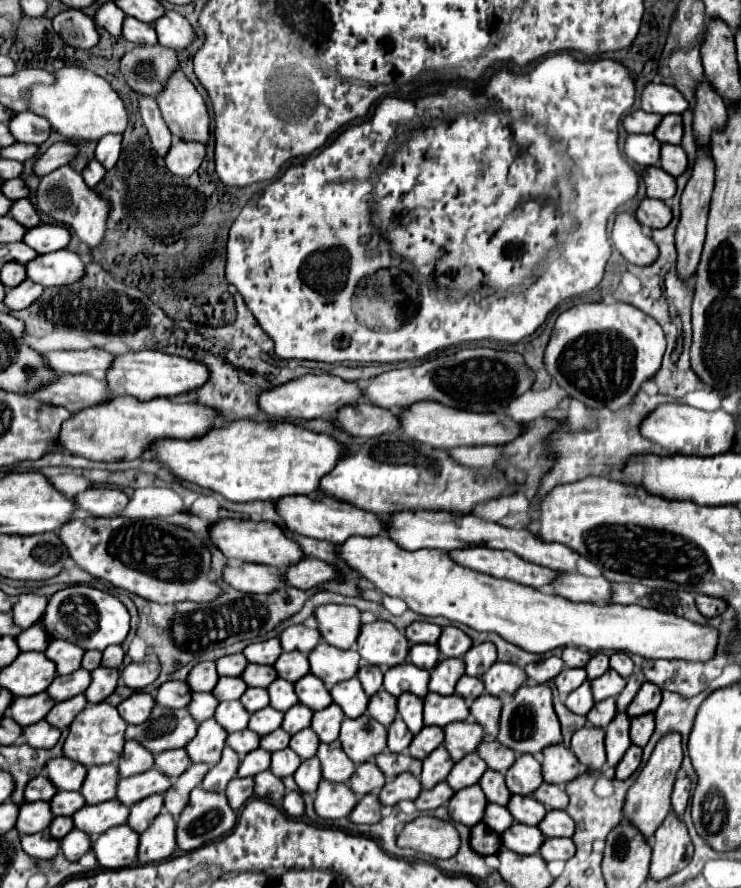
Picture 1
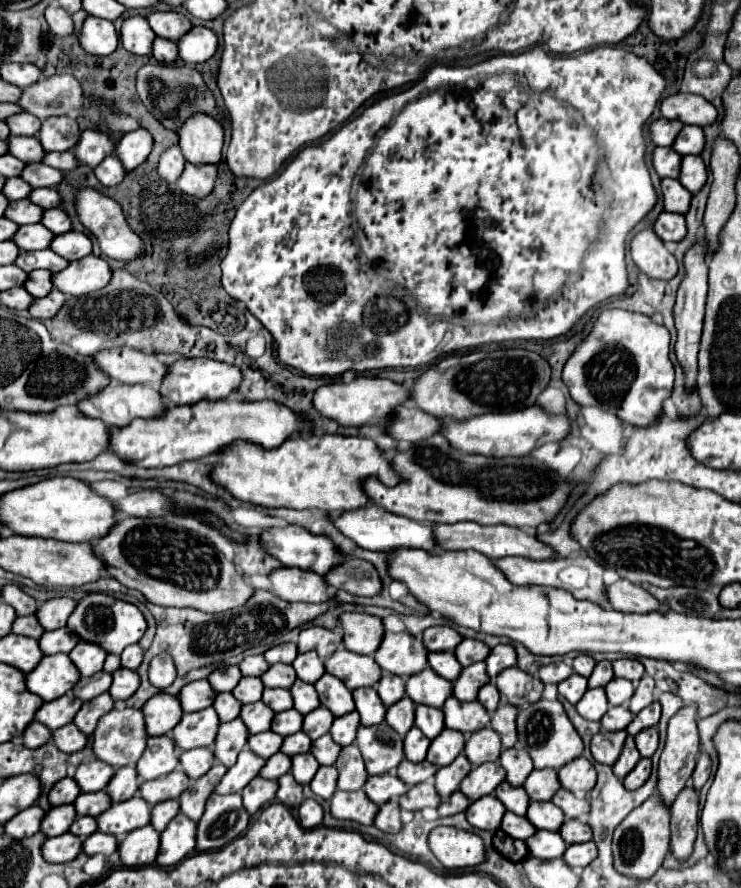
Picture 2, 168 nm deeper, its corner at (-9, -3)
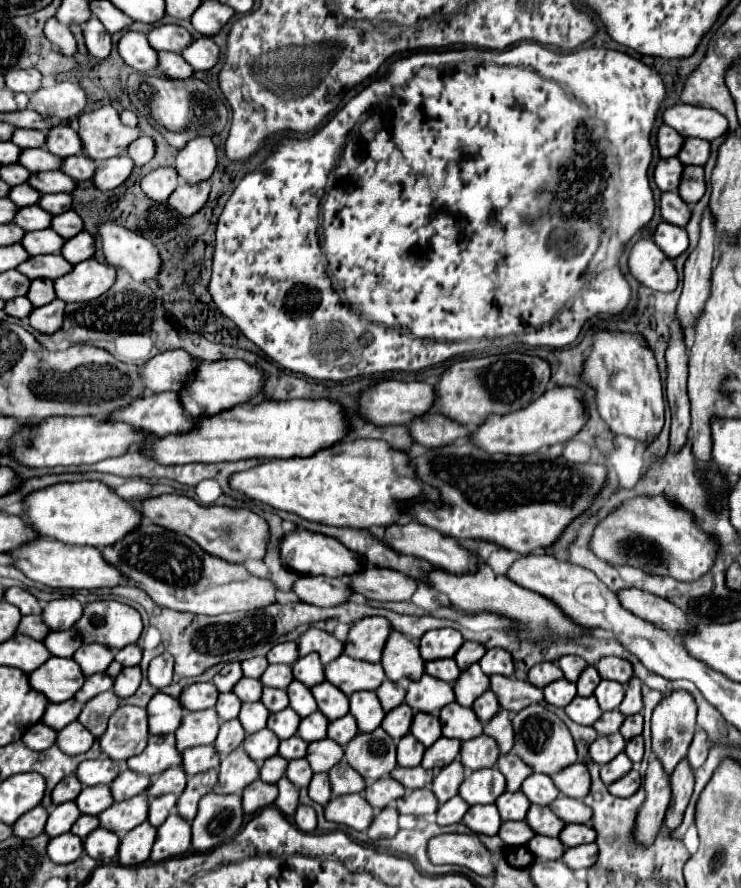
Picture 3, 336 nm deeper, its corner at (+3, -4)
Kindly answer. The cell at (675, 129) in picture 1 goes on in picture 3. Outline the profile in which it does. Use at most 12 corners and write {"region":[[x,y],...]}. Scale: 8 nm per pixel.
{"region":[[684,139],[678,159],[684,165],[704,165],[710,143]]}

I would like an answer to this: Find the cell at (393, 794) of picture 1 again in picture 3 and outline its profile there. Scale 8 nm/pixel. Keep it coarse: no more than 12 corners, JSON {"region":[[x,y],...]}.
{"region":[[414,789],[396,801],[398,813],[436,813],[430,789]]}

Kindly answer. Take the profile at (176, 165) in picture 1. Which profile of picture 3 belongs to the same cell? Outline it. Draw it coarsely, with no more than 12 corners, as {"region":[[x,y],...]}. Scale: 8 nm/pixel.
{"region":[[182,181],[168,205],[188,217],[204,207],[210,181]]}

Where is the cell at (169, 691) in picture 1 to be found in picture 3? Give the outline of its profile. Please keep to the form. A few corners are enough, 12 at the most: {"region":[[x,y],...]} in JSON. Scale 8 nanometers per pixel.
{"region":[[194,683],[178,697],[188,711],[216,705],[218,691],[212,683]]}

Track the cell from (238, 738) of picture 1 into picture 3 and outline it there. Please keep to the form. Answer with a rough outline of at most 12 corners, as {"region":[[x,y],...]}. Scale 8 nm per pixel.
{"region":[[262,729],[242,747],[258,765],[278,753],[278,739]]}

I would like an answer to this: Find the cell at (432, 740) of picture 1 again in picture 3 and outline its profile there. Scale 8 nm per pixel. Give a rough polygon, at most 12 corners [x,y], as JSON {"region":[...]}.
{"region":[[440,737],[426,749],[422,767],[438,771],[460,753],[460,741]]}

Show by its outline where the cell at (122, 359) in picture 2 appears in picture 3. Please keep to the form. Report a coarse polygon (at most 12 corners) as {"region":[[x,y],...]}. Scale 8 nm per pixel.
{"region":[[164,351],[140,367],[152,393],[180,391],[194,357]]}

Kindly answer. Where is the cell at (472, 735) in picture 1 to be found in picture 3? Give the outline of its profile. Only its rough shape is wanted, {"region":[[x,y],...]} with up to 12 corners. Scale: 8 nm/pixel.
{"region":[[488,735],[462,743],[468,771],[494,767],[496,741]]}

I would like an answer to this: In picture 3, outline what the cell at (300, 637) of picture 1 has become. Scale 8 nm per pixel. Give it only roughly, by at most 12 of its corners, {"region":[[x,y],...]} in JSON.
{"region":[[310,627],[298,641],[298,655],[312,651],[326,665],[344,651],[332,633]]}

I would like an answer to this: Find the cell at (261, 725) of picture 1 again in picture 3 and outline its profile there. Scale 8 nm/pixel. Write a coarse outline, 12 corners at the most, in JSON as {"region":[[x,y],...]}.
{"region":[[290,707],[272,713],[266,727],[288,739],[296,735],[300,715]]}

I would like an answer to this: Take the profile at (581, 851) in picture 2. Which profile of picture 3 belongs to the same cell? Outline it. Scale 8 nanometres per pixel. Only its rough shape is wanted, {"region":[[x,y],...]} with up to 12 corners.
{"region":[[596,843],[568,847],[562,861],[574,871],[592,867]]}

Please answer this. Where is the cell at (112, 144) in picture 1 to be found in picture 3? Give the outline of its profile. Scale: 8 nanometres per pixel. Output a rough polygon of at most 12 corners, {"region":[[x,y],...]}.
{"region":[[142,135],[126,153],[140,167],[154,155],[154,141]]}

